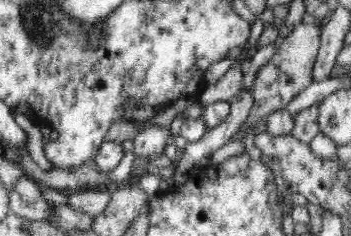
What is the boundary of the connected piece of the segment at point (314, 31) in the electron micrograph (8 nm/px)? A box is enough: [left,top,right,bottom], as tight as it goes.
[231,18,321,140]

